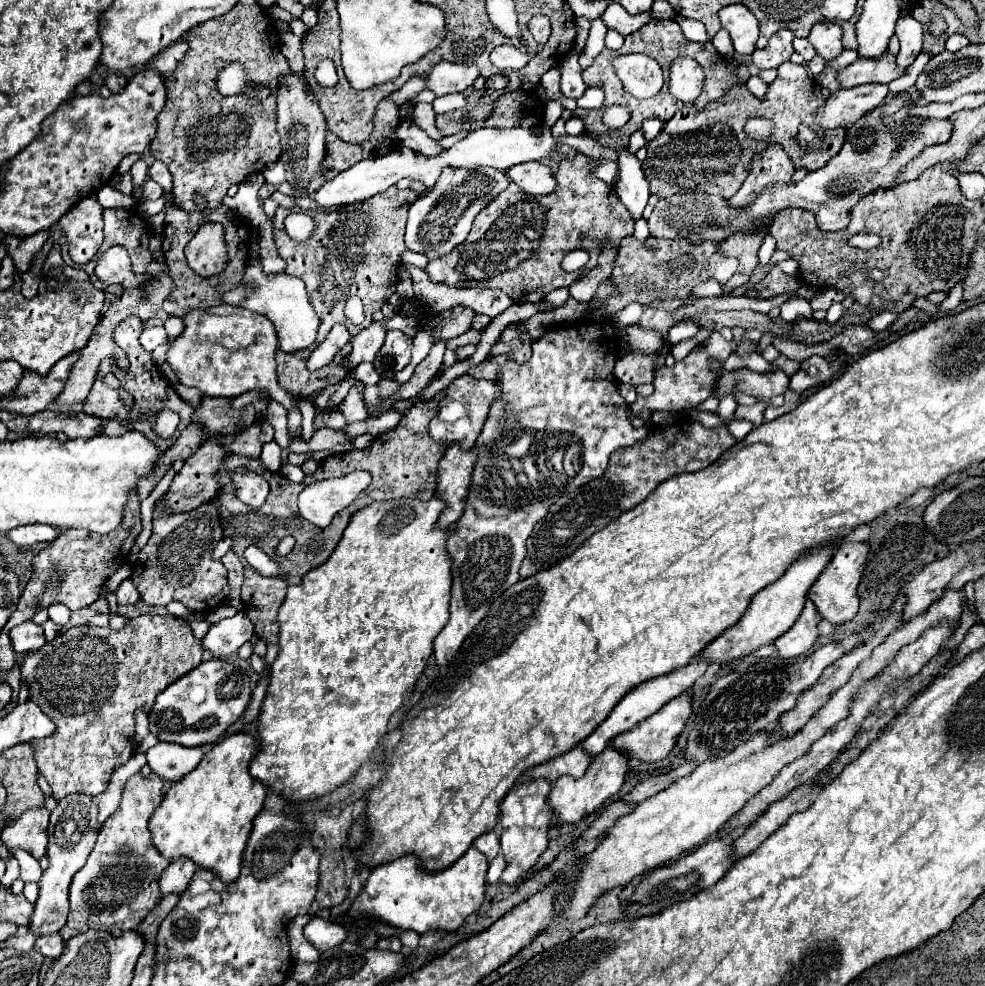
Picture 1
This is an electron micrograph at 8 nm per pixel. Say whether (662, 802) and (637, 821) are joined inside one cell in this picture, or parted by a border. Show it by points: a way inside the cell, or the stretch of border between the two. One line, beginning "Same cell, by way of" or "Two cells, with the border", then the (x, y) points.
Same cell, by way of (648, 810)

